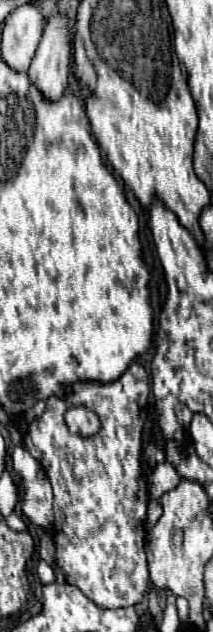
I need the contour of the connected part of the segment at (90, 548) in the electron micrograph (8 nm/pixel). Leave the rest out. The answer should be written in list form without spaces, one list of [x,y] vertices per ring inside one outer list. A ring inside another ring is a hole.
[[[131,363],[129,369],[111,383],[75,381],[65,397],[49,397],[45,413],[29,423],[25,449],[43,465],[53,487],[53,511],[55,511],[55,563],[63,571],[69,585],[79,587],[85,597],[103,609],[131,607],[143,601],[149,583],[147,555],[145,555],[145,521],[147,521],[147,483],[141,475],[141,433],[147,419],[149,401],[149,375],[139,363]],[[69,405],[99,407],[99,433],[91,437],[75,435],[67,429],[63,413]]]

